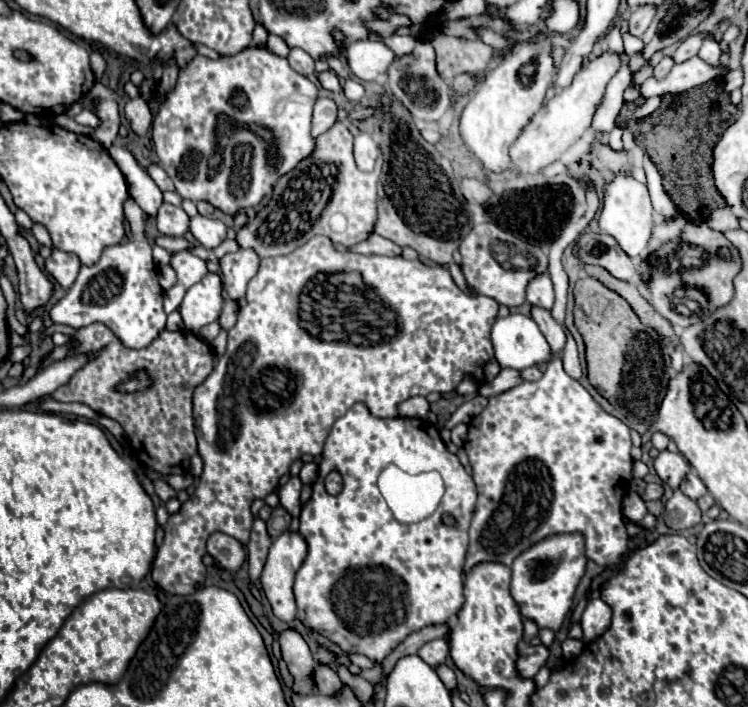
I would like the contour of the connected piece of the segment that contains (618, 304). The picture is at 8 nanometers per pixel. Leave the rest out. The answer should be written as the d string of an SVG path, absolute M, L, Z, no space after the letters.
M584 278L574 284L574 324L586 344L586 364L590 384L620 412L638 420L652 422L666 394L666 366L662 358L658 332L644 326L632 306L596 278Z

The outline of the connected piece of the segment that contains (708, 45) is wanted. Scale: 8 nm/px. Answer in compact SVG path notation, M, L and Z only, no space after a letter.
M712 38L704 40L704 44L702 44L702 48L700 48L698 56L700 56L704 62L708 62L708 64L714 64L714 66L716 66L716 64L720 62L720 56L722 56L720 44L718 44L716 40L712 40Z

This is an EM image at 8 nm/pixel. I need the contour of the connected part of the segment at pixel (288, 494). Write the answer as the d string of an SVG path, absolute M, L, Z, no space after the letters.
M292 476L280 490L280 506L284 506L292 516L300 514L300 490L302 490L302 482L298 476Z

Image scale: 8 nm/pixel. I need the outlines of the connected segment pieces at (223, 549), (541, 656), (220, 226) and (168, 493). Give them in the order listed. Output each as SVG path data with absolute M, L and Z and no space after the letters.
M216 532L208 538L206 550L214 558L214 562L222 570L228 570L228 572L238 572L246 560L244 546L238 540L234 540L232 536L220 534L220 532Z
M522 644L518 650L518 662L516 662L516 670L518 674L522 674L522 678L534 678L536 672L544 666L548 658L548 648L540 646L530 646L530 644Z
M194 216L190 220L190 232L194 234L194 238L204 246L204 248L216 248L222 244L222 240L226 240L228 234L228 226L220 220L214 218L206 218L206 216Z
M156 480L154 482L154 488L156 488L156 494L166 502L166 500L170 500L170 498L176 498L176 490L174 488L170 488L166 482L162 482L162 480Z

